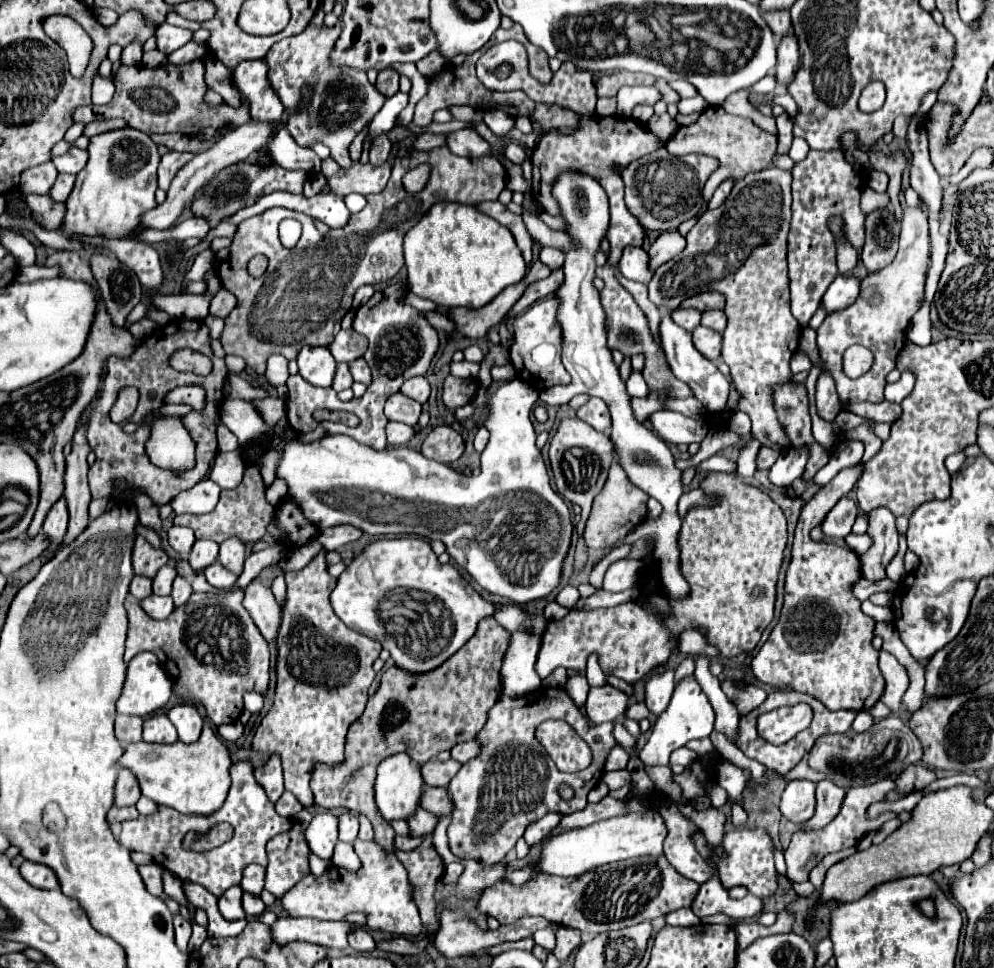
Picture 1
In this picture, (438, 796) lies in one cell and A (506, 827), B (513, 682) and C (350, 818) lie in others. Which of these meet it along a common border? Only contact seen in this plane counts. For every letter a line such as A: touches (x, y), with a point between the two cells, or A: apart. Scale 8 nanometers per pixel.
A: touches (451, 800)
B: apart
C: apart

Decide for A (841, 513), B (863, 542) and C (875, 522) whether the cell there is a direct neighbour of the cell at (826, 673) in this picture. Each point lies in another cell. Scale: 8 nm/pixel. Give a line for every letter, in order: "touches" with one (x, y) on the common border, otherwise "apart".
A: touches (831, 508)
B: touches (853, 551)
C: touches (860, 566)

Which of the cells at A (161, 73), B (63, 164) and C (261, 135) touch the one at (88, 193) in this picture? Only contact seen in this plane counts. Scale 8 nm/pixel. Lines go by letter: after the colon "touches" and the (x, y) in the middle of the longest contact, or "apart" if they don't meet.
A: touches (138, 129)
B: touches (85, 164)
C: touches (144, 213)

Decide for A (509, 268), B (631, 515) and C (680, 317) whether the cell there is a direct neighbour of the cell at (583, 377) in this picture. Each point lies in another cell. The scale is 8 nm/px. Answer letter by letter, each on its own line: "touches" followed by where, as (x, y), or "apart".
A: apart
B: touches (628, 477)
C: apart

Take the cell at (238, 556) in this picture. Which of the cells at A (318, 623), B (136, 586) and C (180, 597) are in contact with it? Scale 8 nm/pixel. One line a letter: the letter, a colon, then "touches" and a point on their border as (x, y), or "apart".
A: apart
B: apart
C: apart

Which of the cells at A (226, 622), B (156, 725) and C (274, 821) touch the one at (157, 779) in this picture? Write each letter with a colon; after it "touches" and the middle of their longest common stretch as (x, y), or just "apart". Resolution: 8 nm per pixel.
A: touches (206, 713)
B: touches (158, 743)
C: touches (201, 815)

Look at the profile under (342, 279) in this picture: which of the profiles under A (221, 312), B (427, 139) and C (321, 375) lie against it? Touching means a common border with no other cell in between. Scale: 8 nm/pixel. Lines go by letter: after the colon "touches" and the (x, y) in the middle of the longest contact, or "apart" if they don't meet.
A: touches (236, 300)
B: touches (429, 148)
C: touches (310, 346)

